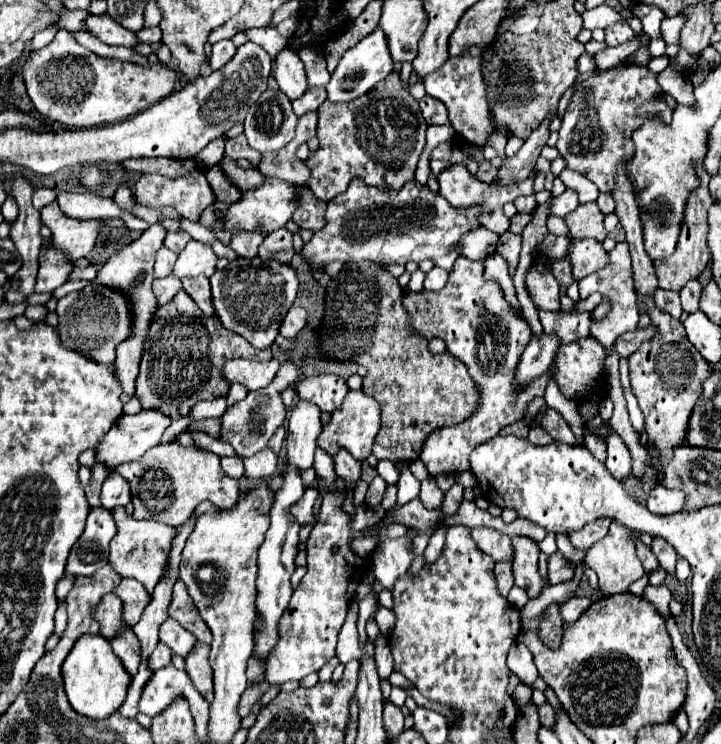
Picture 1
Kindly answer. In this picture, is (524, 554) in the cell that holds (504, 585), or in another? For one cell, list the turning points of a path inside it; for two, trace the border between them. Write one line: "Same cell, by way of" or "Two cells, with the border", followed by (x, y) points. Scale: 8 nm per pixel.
Two cells, with the border (512, 558), (514, 585)

